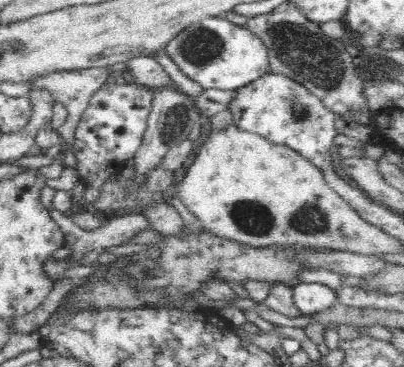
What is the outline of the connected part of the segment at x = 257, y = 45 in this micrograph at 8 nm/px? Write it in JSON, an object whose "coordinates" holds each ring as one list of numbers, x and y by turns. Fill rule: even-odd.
{"coordinates":[[206,17,180,31,164,47,180,71,203,89,236,90,270,74,268,49,260,37,225,17]]}

